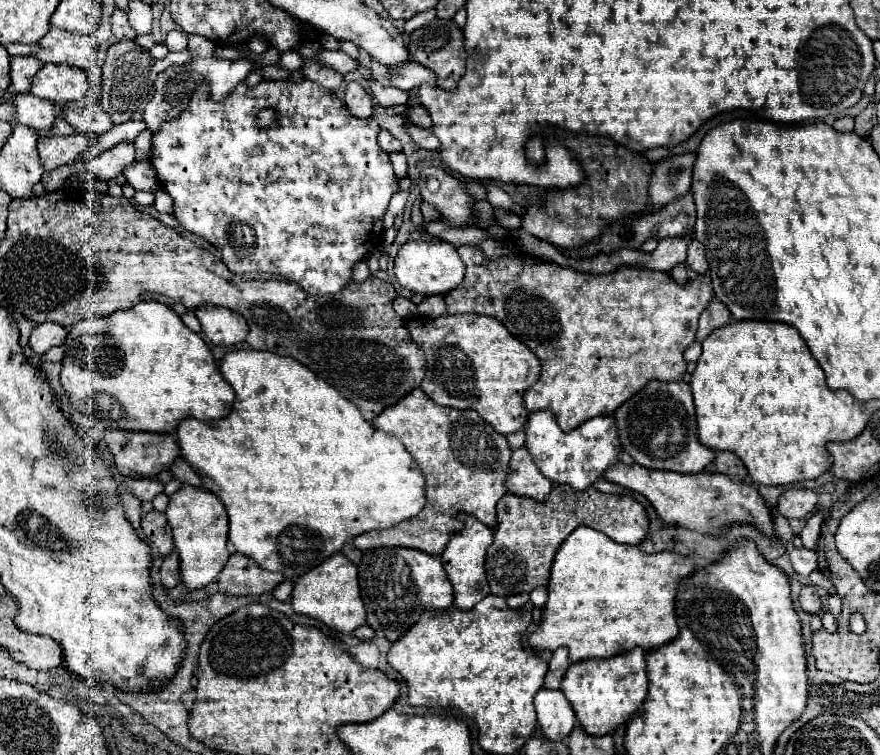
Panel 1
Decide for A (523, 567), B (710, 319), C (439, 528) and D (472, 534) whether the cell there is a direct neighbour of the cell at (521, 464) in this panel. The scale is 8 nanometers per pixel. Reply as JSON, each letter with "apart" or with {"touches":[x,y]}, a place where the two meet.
{"A":{"touches":[531,497]},"B":"apart","C":{"touches":[508,473]},"D":"apart"}

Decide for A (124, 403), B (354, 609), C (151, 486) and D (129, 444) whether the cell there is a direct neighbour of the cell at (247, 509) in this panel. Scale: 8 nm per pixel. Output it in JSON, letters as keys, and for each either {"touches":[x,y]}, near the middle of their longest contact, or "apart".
{"A":{"touches":[220,417]},"B":{"touches":[316,565]},"C":"apart","D":{"touches":[177,442]}}

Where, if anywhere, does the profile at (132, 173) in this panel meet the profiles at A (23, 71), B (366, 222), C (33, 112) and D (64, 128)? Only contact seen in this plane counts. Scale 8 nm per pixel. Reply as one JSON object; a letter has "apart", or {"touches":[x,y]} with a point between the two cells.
{"A":"apart","B":{"touches":[155,172]},"C":"apart","D":"apart"}

